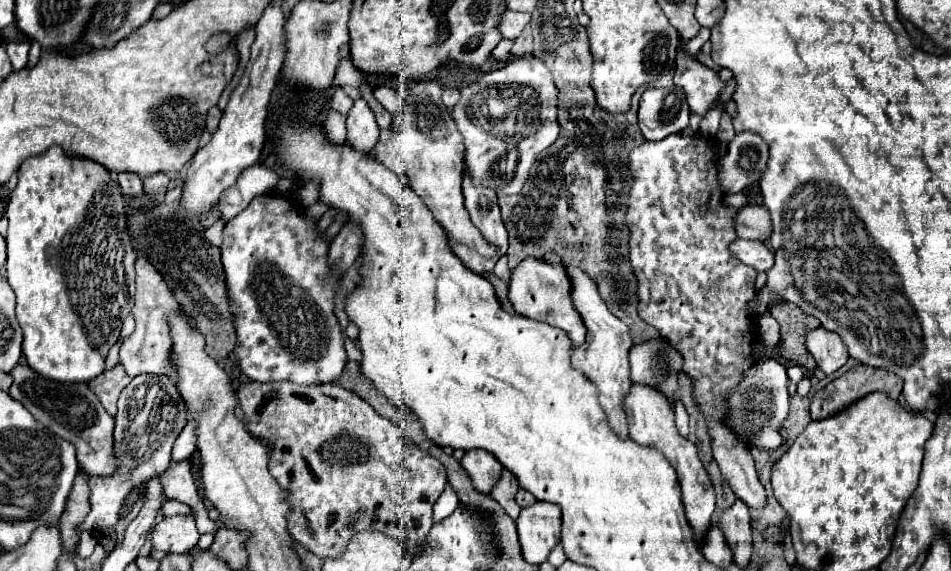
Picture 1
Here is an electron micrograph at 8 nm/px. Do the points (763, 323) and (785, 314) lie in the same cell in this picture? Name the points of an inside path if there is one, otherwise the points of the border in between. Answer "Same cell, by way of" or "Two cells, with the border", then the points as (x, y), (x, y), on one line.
Two cells, with the border (769, 311), (770, 314), (772, 314), (772, 316), (776, 318), (780, 325), (781, 338), (780, 343), (777, 345), (777, 347)

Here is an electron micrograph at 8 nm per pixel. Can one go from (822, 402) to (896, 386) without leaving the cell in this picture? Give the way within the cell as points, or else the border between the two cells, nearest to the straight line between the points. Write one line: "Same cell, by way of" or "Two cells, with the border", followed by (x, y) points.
Same cell, by way of (891, 384)

